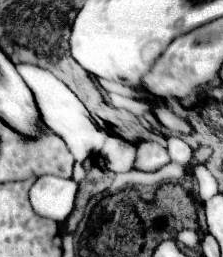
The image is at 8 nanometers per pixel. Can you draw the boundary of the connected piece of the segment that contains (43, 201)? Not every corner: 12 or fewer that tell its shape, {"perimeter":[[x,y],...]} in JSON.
{"perimeter":[[41,175],[31,205],[53,221],[73,211],[77,183]]}

